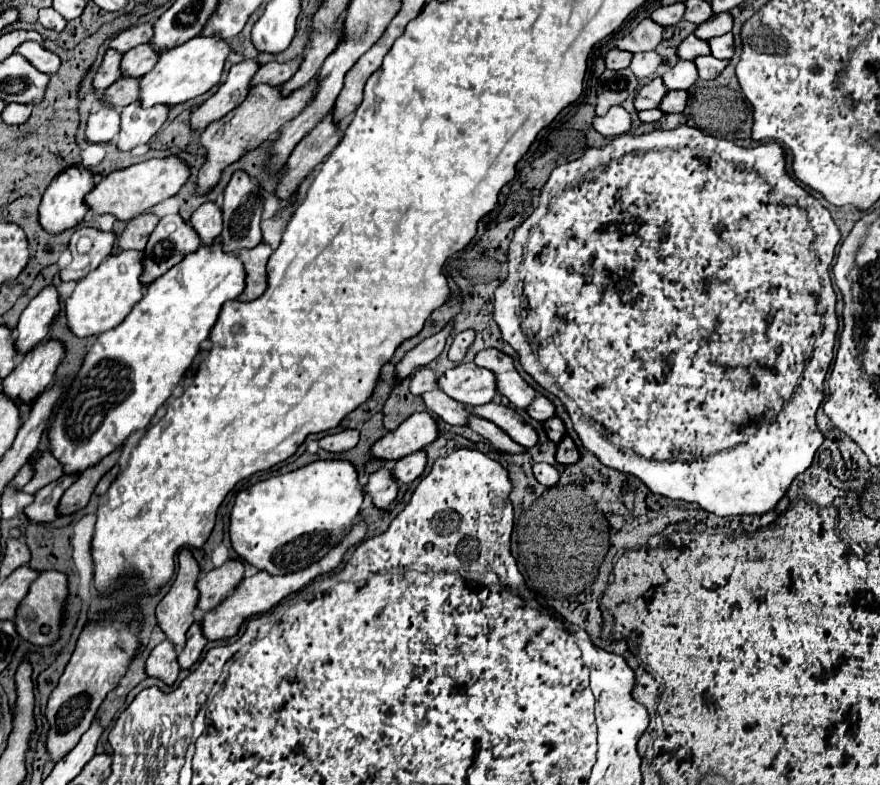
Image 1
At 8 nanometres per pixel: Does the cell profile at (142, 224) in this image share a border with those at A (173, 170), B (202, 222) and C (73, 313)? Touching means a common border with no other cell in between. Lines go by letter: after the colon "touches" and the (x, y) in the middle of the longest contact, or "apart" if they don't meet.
A: touches (137, 216)
B: apart
C: touches (129, 249)

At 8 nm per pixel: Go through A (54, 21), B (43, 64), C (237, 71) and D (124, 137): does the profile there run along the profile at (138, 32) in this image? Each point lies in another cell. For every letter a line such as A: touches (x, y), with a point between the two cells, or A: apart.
A: apart
B: apart
C: apart
D: apart

